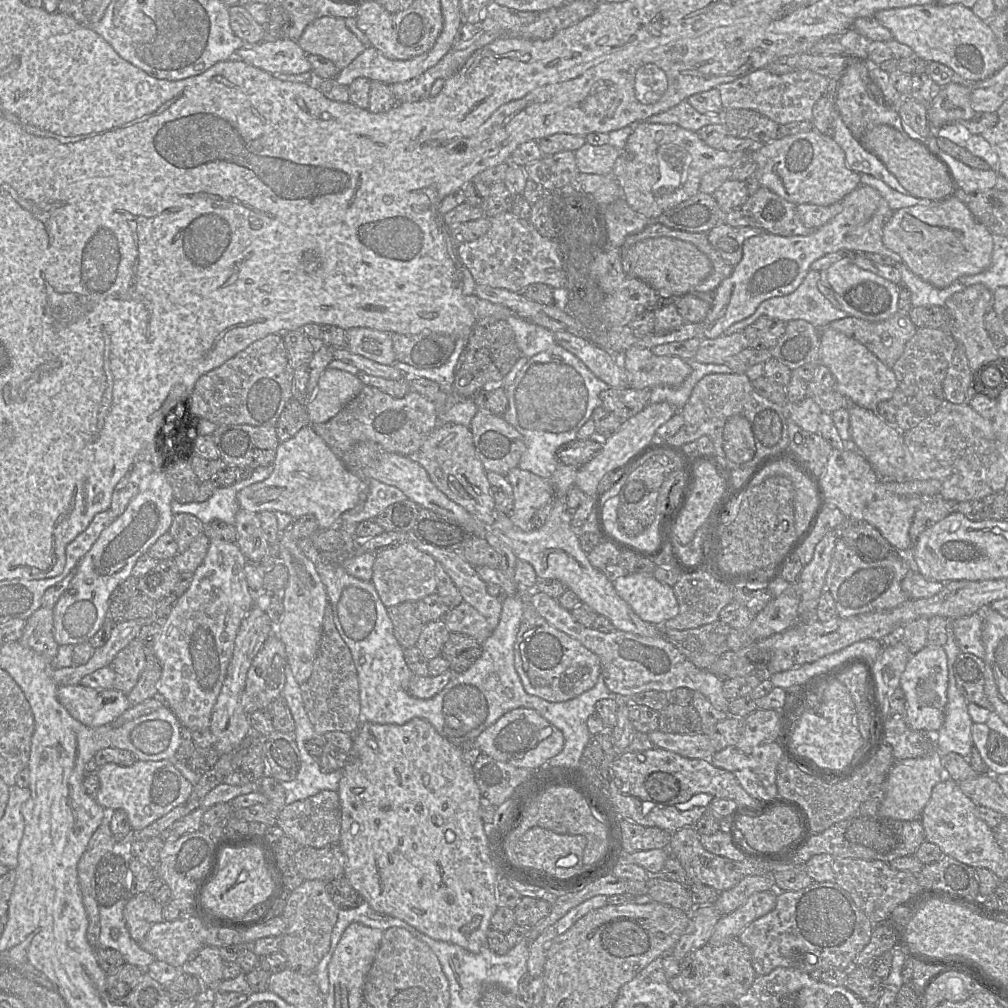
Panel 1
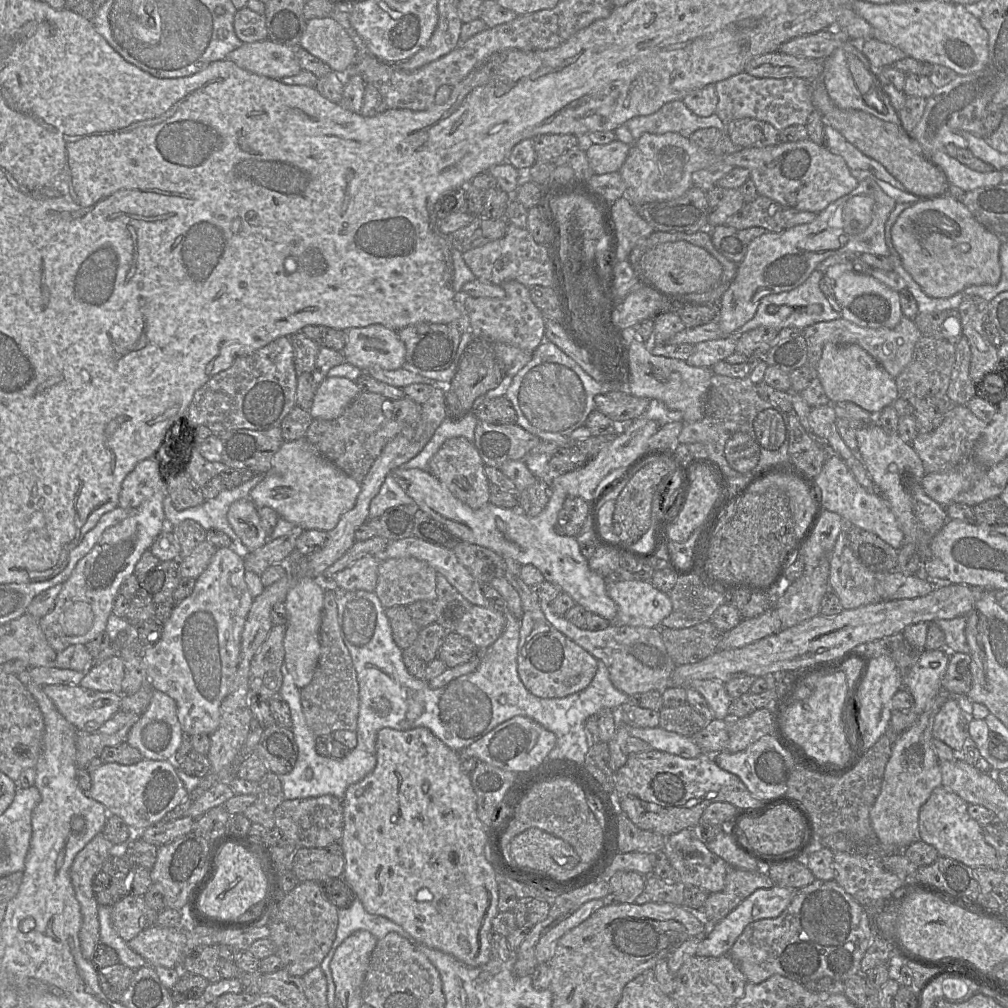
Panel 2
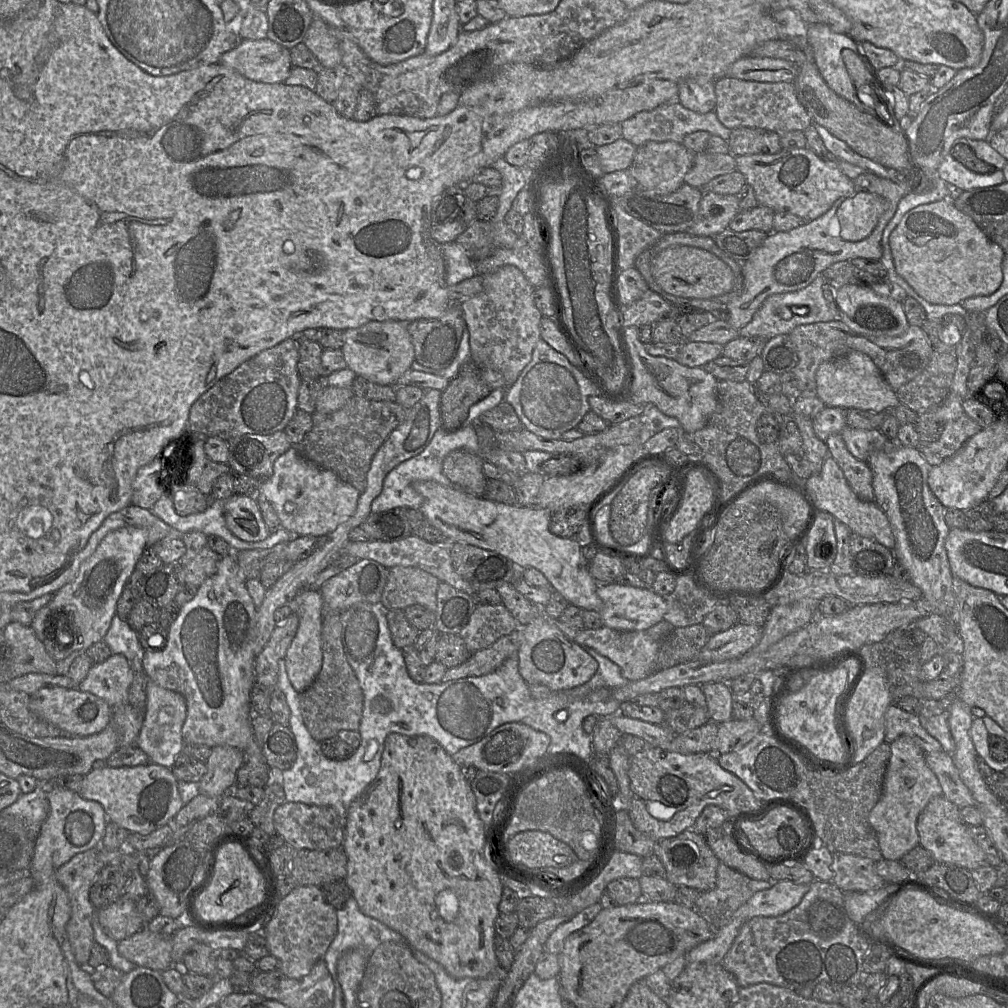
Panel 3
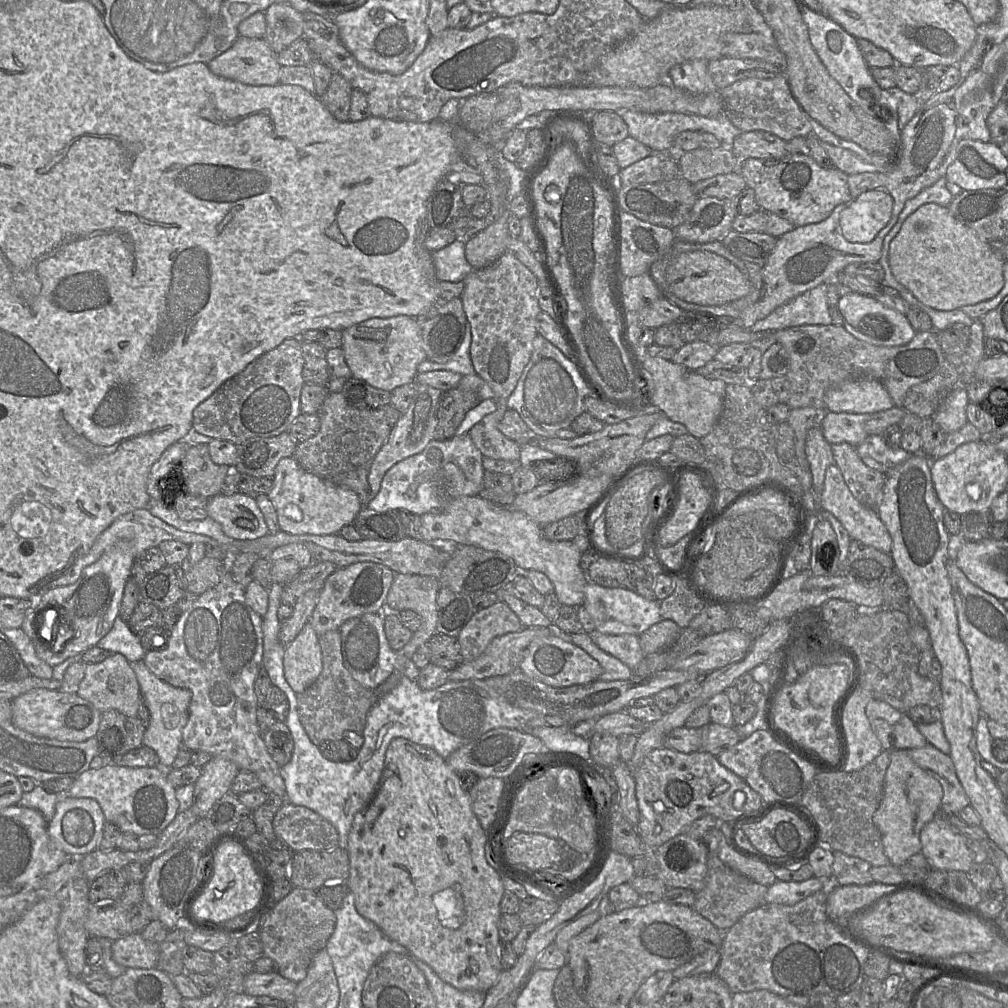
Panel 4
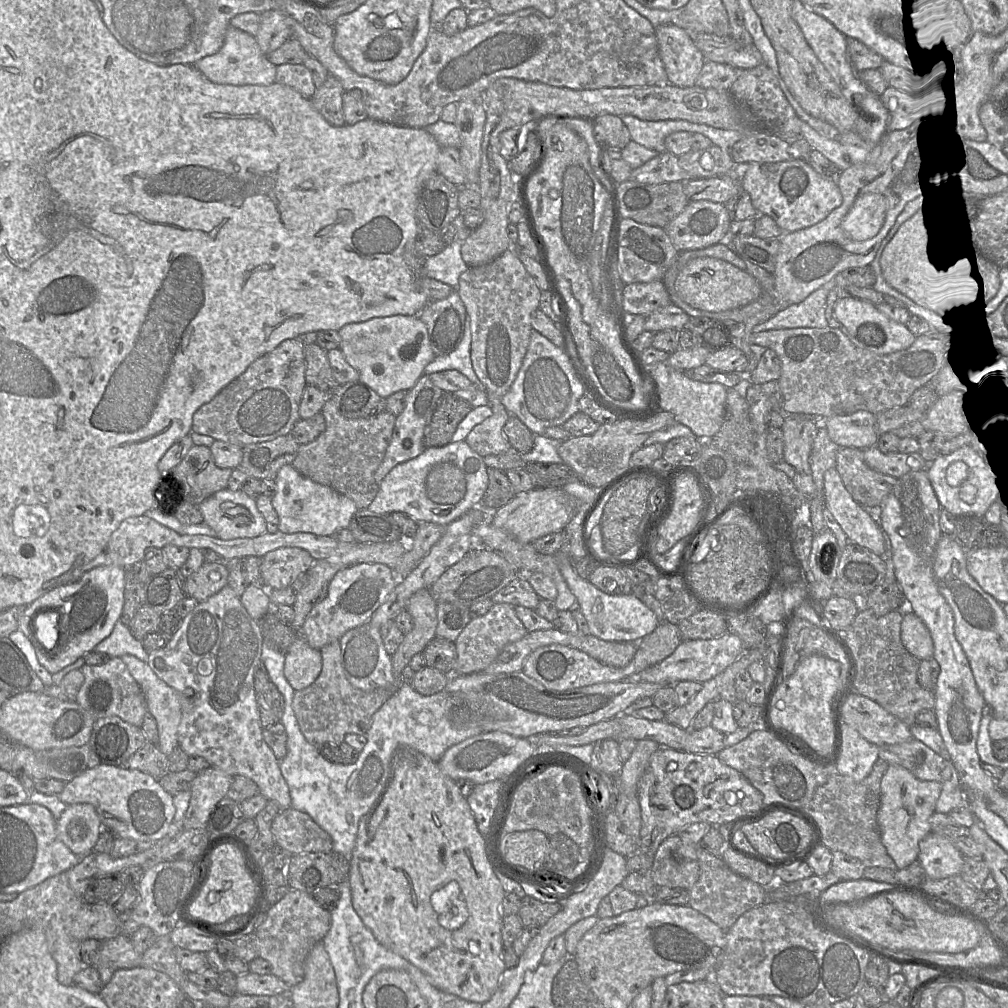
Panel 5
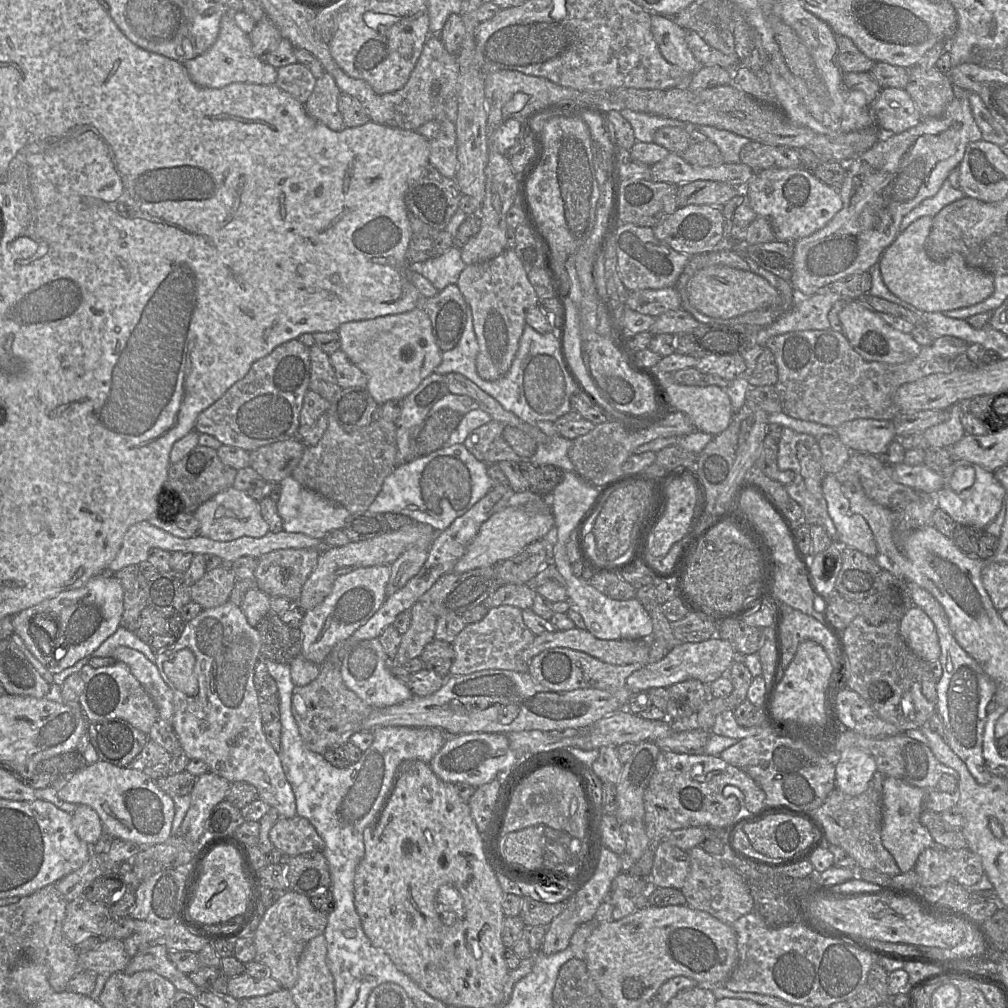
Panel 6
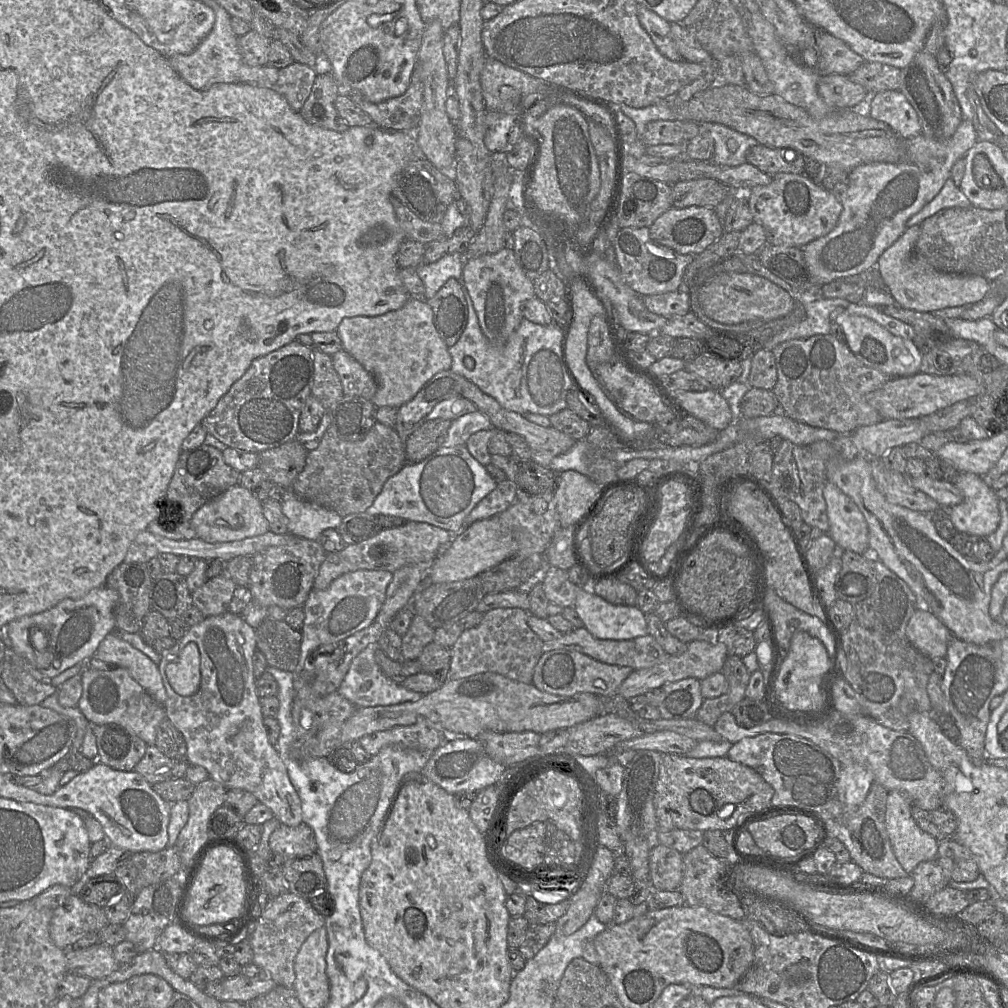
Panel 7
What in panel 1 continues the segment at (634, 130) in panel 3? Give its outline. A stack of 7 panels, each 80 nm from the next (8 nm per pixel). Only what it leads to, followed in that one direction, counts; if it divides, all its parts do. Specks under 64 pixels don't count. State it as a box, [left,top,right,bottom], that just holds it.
[643,100,723,132]

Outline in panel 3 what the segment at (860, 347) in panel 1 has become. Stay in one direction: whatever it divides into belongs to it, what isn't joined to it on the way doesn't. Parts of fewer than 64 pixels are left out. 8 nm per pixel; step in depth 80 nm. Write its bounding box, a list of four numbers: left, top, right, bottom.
[816,351,899,412]

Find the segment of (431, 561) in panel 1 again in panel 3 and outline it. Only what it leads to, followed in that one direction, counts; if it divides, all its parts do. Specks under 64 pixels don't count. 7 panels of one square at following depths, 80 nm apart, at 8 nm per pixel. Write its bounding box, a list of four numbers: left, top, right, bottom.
[381,567,439,613]

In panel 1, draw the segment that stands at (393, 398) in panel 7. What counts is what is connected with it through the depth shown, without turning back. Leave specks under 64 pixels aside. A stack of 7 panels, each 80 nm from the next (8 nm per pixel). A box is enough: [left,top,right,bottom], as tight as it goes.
[346,328,396,366]

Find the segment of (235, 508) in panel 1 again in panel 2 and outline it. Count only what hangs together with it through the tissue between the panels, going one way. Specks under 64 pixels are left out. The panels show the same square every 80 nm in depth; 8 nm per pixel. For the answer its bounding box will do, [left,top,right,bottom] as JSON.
[163,474,265,549]

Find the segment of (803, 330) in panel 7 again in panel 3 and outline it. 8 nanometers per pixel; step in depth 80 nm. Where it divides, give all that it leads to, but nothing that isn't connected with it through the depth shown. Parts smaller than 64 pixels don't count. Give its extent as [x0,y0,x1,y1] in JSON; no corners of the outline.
[738,275,836,340]

